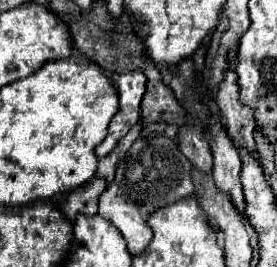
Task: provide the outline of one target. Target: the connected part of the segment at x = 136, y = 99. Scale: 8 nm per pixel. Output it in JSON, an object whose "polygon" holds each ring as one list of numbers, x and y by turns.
{"polygon":[[130,71,130,73,122,73,122,75,114,73,112,81,114,81,114,85,118,89,120,109,110,121,106,139,94,149,100,159,106,157,116,147,116,143,138,121,138,117,140,117,140,101,142,101,142,95,146,91,146,77,144,77,142,71]]}

